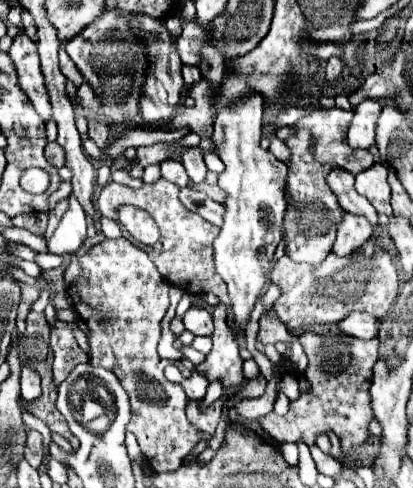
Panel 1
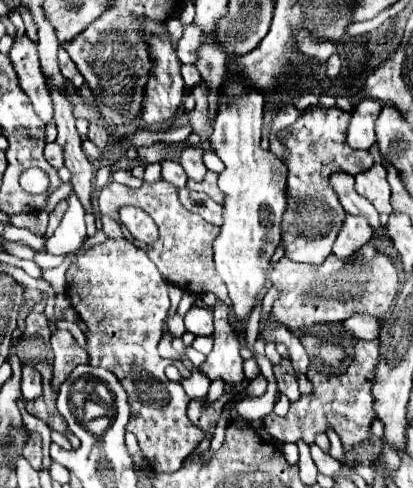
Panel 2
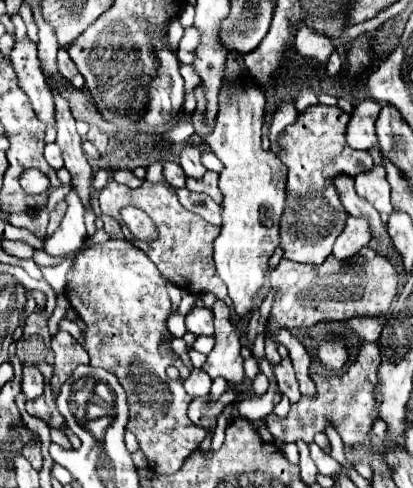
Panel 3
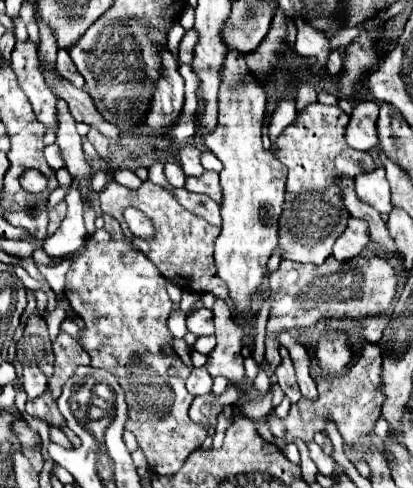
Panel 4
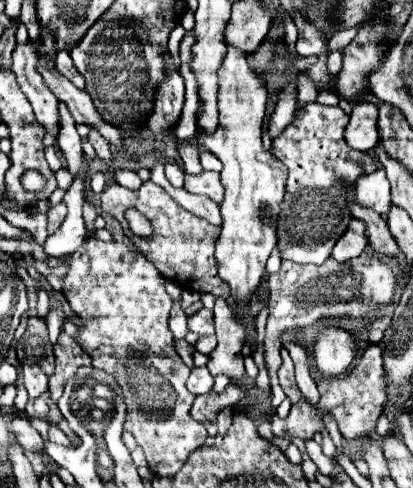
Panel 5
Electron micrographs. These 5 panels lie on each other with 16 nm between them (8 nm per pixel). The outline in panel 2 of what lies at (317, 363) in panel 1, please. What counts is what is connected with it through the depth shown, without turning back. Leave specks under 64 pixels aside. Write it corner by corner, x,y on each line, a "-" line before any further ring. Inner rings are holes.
302,336
302,346
306,348
310,356
310,370
308,378
314,382
314,394
312,396
300,396
298,402
290,404
290,412
280,418
276,414
268,414
262,418
262,424
266,430
272,434
274,440
280,442
298,442
304,440
306,444
314,442
314,436
320,432
326,432
328,428
334,428
344,444
344,450
354,450
356,446
364,444
370,436
370,424
376,418
376,412
372,410
372,386
376,380
376,364
380,360
378,354
378,340
366,342
358,340
352,346
352,364
344,374
320,374
314,366
320,362
318,360
318,348
320,348
320,338
316,336

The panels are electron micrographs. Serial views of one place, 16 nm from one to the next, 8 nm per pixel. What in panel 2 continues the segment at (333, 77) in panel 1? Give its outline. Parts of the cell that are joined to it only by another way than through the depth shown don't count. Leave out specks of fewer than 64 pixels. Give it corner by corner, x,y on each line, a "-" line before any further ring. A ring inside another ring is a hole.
332,54
326,62
326,76
328,78
338,78
342,72
342,58
338,54

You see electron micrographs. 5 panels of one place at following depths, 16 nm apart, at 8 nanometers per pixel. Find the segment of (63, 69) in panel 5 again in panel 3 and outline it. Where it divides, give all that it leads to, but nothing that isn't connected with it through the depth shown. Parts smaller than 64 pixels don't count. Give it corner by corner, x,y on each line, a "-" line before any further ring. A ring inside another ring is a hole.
64,48
58,50
58,72
68,82
72,82
76,88
82,88
84,86
84,78
80,76
80,72
76,72
76,64
70,60
70,56
68,56
68,52

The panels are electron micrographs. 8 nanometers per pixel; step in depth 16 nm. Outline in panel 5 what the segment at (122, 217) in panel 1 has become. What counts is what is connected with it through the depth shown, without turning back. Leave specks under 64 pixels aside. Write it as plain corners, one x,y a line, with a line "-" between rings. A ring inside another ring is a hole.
128,209
125,214
126,220
128,220
128,224
130,224
130,230
132,232
136,232
138,236
146,236
146,234
152,234
152,225
151,222
144,218
144,216
140,216
137,210

